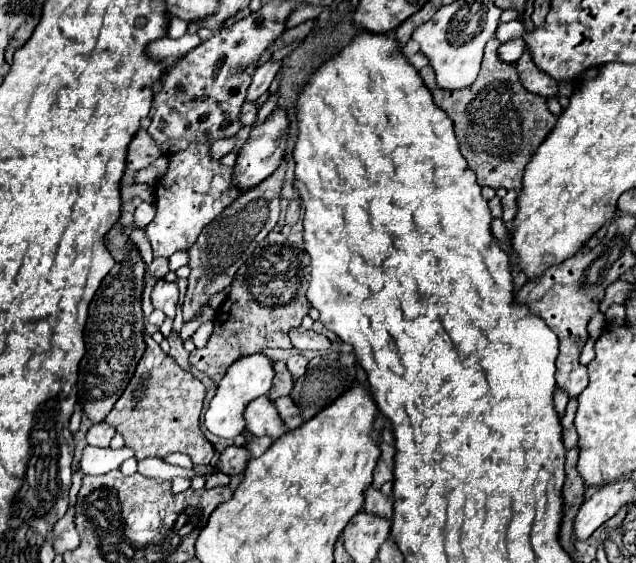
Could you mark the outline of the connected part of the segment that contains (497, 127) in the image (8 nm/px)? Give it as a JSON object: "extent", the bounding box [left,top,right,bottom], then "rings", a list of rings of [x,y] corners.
{"extent":[419,38,557,190],"rings":[[[497,38],[487,42],[481,74],[469,90],[441,90],[433,78],[433,68],[429,66],[421,68],[419,74],[431,90],[435,104],[453,120],[461,154],[477,174],[479,186],[521,190],[523,168],[535,152],[535,146],[539,146],[555,126],[557,116],[549,112],[543,96],[529,94],[523,88],[515,66],[499,58],[499,46],[501,42]]]}

